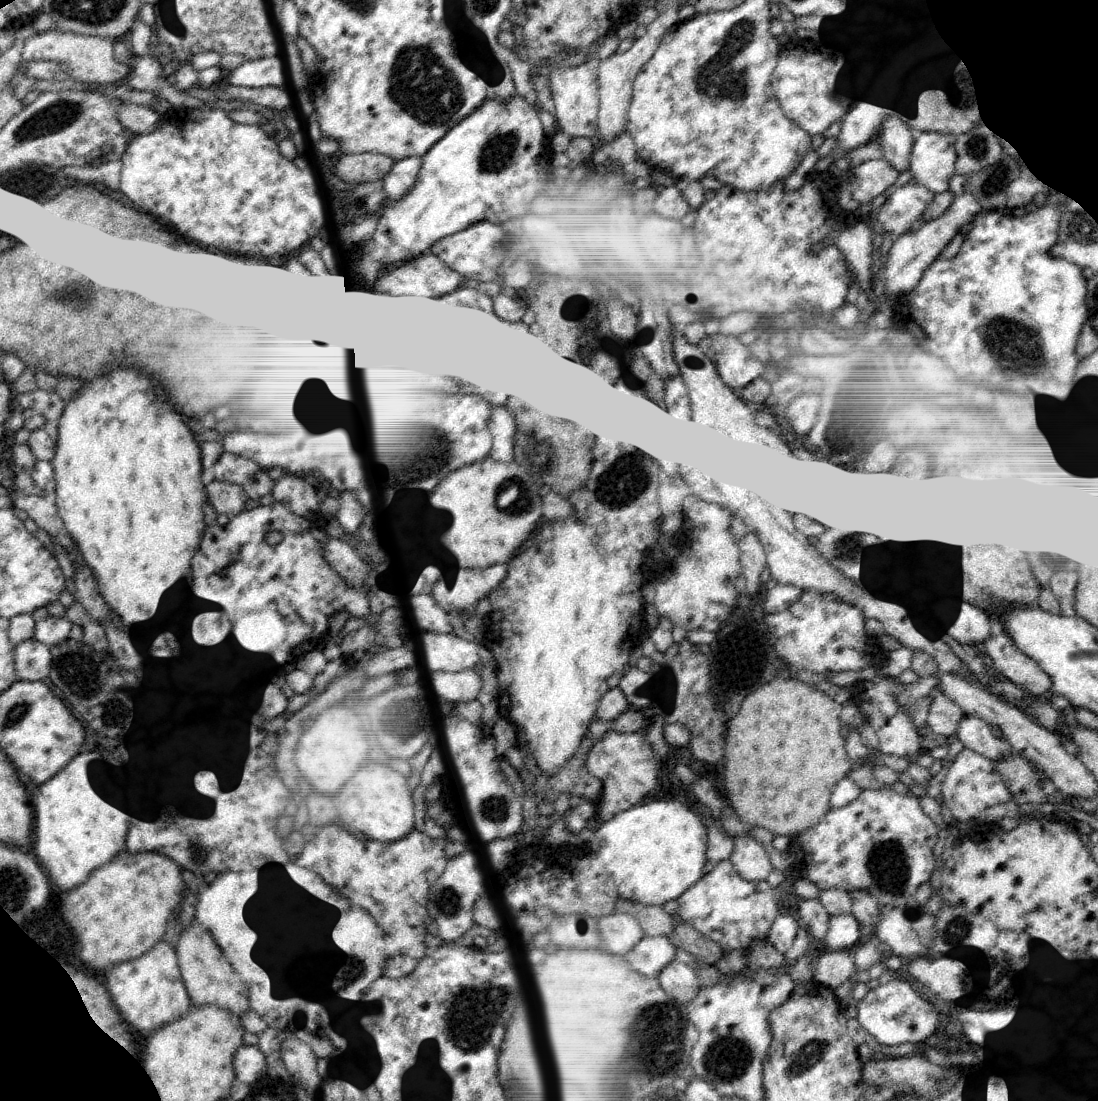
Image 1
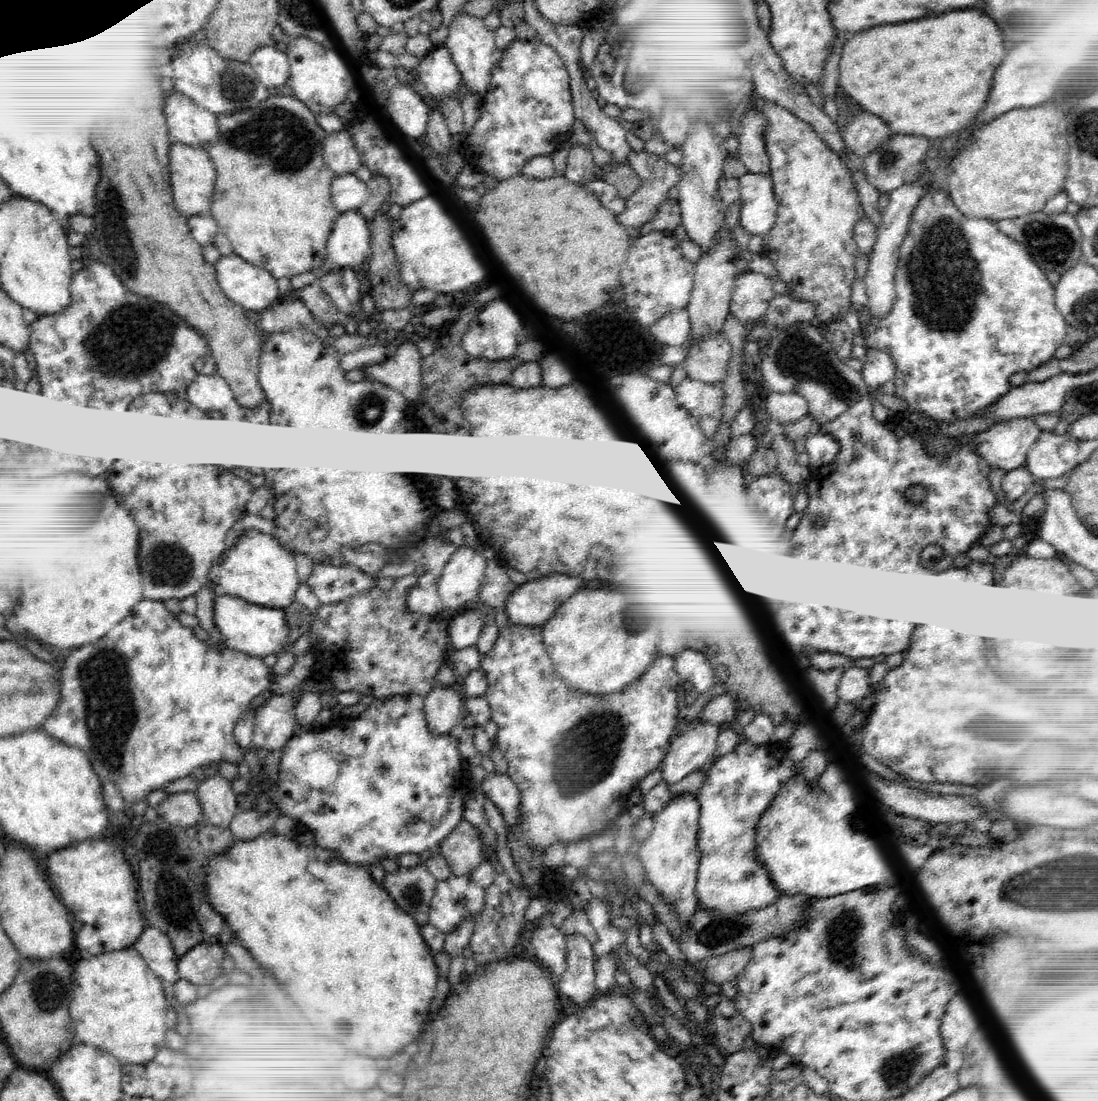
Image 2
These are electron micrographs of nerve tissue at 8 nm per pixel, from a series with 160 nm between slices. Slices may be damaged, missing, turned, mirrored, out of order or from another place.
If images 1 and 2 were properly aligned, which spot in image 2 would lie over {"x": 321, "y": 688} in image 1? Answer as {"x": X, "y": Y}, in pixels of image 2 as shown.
{"x": 315, "y": 680}

